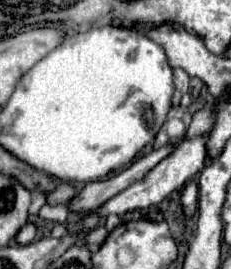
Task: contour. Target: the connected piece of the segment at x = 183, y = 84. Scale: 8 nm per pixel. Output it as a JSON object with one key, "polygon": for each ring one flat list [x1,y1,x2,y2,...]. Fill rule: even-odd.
{"polygon":[[175,69,175,91,177,91,177,97,179,95,185,95,187,89,189,89,189,75,183,71,183,69]]}

